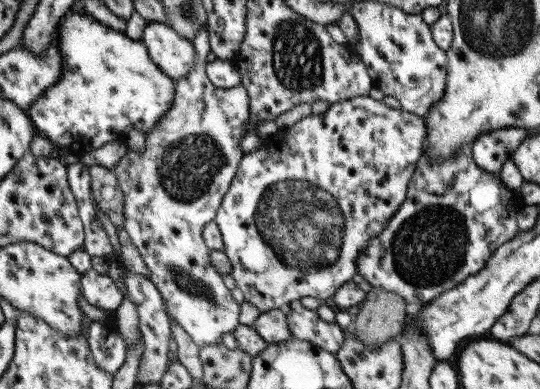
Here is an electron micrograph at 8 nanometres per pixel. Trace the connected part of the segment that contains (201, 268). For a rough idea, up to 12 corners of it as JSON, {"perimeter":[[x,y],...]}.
{"perimeter":[[209,27],[170,108],[112,172],[123,228],[198,349],[239,325],[209,262],[249,127],[205,74]]}

